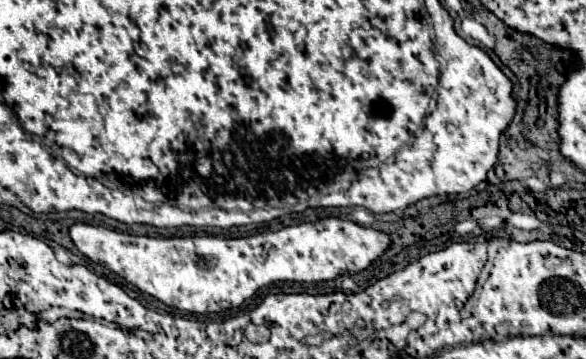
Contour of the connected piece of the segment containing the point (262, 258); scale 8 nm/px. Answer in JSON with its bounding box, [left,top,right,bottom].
[70,216,392,314]

